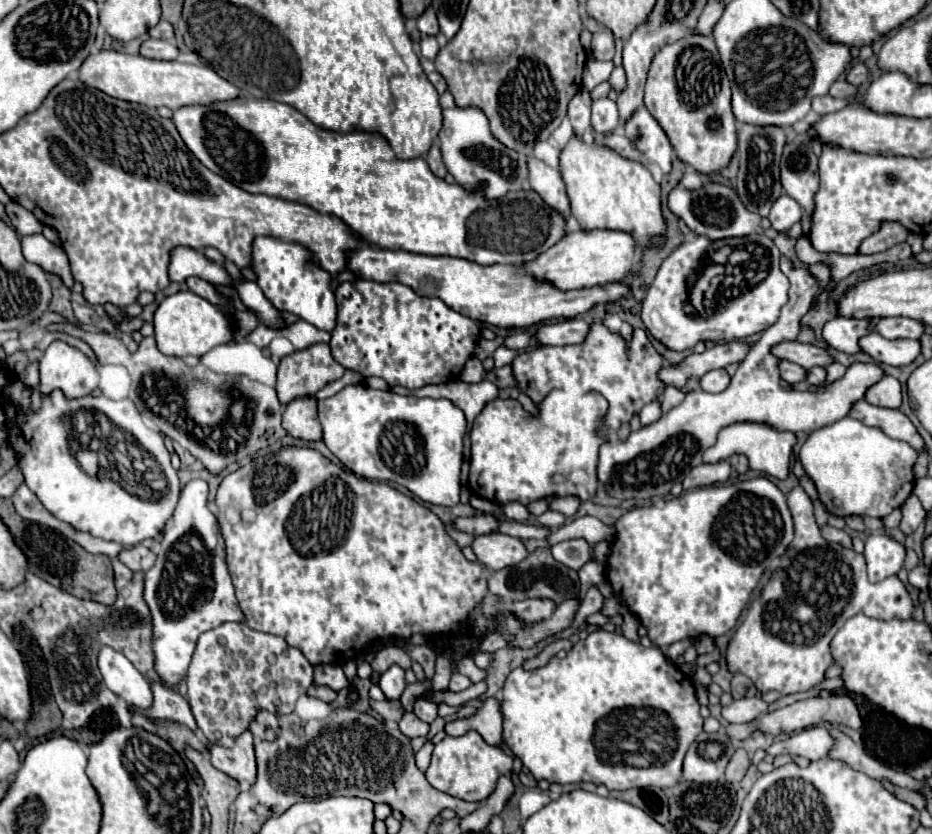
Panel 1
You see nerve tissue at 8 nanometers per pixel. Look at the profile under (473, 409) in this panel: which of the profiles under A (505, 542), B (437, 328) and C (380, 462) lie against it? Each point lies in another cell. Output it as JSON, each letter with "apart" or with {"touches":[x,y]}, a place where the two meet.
{"A":"apart","B":{"touches":[424,385]},"C":{"touches":[447,399]}}

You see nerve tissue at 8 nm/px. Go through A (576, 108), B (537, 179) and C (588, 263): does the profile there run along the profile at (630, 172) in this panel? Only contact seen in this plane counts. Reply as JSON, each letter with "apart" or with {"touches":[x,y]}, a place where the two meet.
{"A":{"touches":[577,135]},"B":{"touches":[566,191]},"C":{"touches":[613,229]}}

